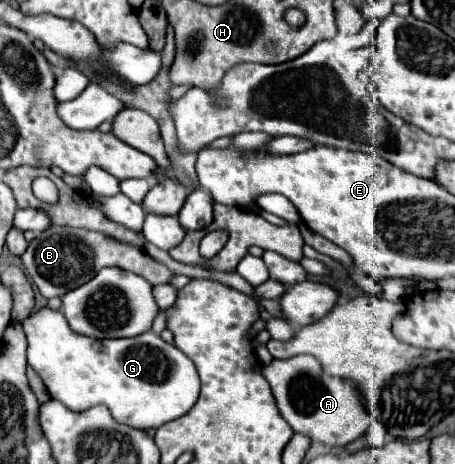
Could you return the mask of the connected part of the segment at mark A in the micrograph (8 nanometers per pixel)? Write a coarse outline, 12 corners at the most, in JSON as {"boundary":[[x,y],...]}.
{"boundary":[[311,356],[261,368],[293,432],[347,446],[371,424]]}

